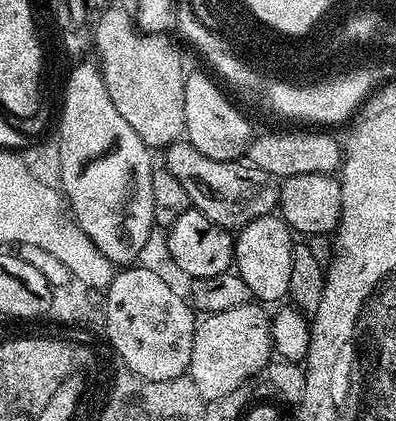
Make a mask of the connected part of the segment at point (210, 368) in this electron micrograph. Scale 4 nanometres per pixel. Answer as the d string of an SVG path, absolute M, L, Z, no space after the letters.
M250 303L243 307L231 307L231 311L219 311L202 316L196 322L194 342L192 344L191 359L187 370L188 376L194 381L205 402L214 401L231 391L235 387L252 382L257 372L264 370L274 356L273 340L271 339L270 314L264 313L262 306Z

